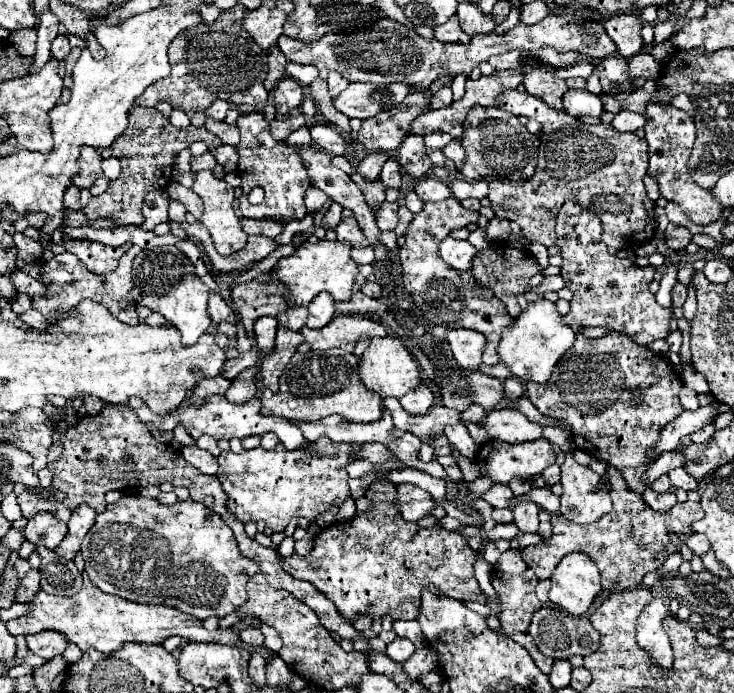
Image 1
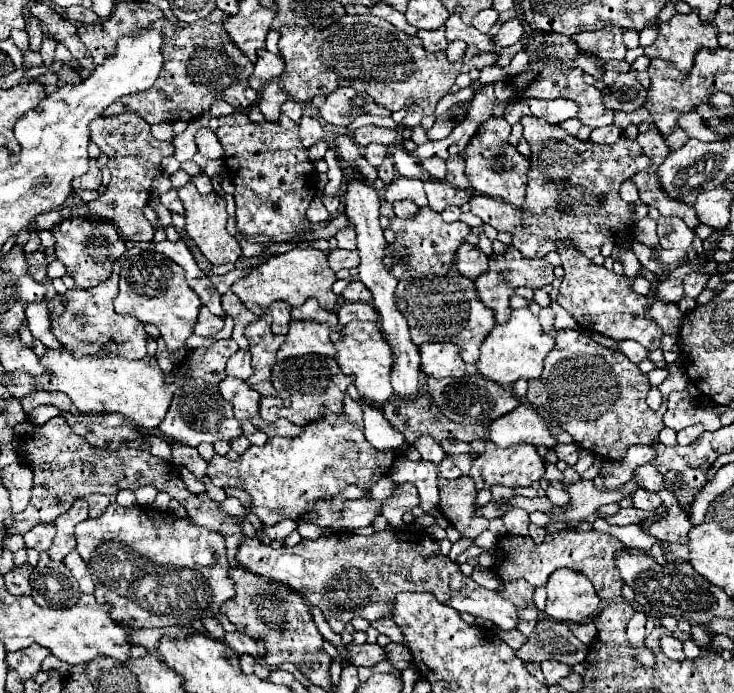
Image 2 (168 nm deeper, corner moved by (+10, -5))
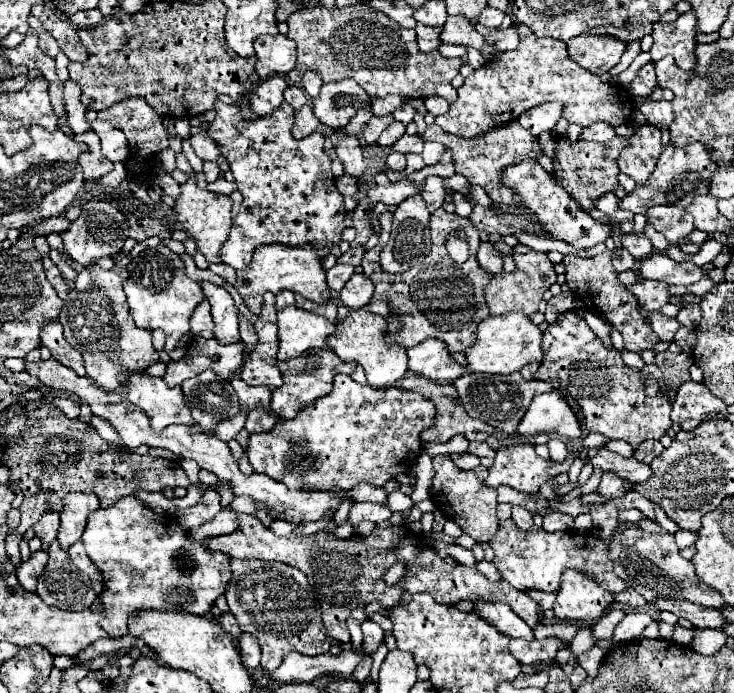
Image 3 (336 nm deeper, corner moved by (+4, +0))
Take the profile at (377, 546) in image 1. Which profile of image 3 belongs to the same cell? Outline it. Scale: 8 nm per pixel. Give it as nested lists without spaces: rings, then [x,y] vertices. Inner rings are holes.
[[[239,514],[239,528],[231,536],[213,538],[209,542],[209,548],[231,554],[231,558],[277,560],[301,570],[309,578],[309,584],[315,588],[315,594],[319,594],[323,626],[337,642],[349,642],[345,620],[355,608],[363,608],[369,602],[379,602],[385,610],[389,610],[401,602],[405,592],[427,592],[439,604],[457,604],[459,600],[503,602],[531,628],[541,622],[535,600],[531,600],[525,592],[511,588],[511,584],[507,584],[505,580],[491,582],[475,568],[467,568],[455,562],[451,556],[441,558],[437,550],[429,542],[425,542],[423,536],[409,532],[405,526],[395,526],[387,530],[375,528],[365,538],[337,538],[329,532],[315,532],[311,536],[275,536],[253,514]],[[399,560],[407,564],[401,586],[387,586],[383,576],[387,574],[391,564]]]

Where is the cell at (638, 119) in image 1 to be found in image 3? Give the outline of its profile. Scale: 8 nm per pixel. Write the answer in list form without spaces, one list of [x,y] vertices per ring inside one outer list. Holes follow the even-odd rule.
[[[595,122],[587,128],[583,128],[581,138],[583,140],[595,140],[595,142],[609,142],[615,136],[615,128],[611,124],[603,124],[603,122]]]

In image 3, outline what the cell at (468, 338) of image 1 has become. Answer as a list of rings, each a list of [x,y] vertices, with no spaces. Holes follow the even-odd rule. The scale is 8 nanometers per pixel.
[[[423,340],[421,344],[407,348],[409,370],[419,376],[427,376],[437,382],[453,382],[463,376],[465,368],[457,364],[443,340]]]

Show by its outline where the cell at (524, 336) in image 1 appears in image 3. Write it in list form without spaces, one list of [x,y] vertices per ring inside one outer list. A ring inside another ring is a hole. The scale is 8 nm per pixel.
[[[509,312],[509,314],[503,314],[503,316],[489,316],[477,328],[475,346],[471,346],[465,352],[467,368],[471,372],[485,372],[485,374],[513,374],[513,372],[519,372],[525,364],[543,360],[541,340],[543,340],[543,332],[523,312]]]

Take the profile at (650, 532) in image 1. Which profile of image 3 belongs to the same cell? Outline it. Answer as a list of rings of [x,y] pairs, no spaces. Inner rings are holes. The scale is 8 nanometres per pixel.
[[[505,520],[499,524],[499,532],[491,540],[491,548],[495,550],[493,564],[501,572],[503,580],[507,580],[517,590],[533,588],[533,590],[543,590],[543,592],[557,592],[561,584],[561,574],[567,568],[573,568],[577,572],[591,576],[607,592],[613,592],[613,594],[623,592],[625,582],[619,576],[615,576],[613,560],[609,558],[609,542],[613,540],[613,536],[609,536],[607,540],[599,540],[599,538],[591,540],[591,534],[583,534],[583,540],[587,540],[589,544],[579,548],[577,532],[571,532],[571,530],[555,532],[555,534],[549,534],[545,530],[523,532],[521,528],[515,526],[513,520]],[[597,542],[601,546],[599,550],[595,550]]]

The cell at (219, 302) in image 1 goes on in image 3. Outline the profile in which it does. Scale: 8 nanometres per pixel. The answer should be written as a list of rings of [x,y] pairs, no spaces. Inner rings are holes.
[[[203,300],[191,316],[191,332],[199,334],[203,330],[213,330],[213,328],[215,328],[215,322],[213,322],[213,316],[211,316],[211,306],[209,306],[207,300]]]

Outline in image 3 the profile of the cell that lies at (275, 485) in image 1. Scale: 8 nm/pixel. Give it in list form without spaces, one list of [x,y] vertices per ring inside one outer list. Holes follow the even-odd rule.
[[[345,374],[335,376],[333,390],[319,398],[315,404],[309,404],[295,416],[295,420],[281,420],[273,426],[271,432],[251,434],[247,456],[253,466],[253,472],[271,476],[277,482],[287,484],[295,490],[331,490],[339,486],[351,490],[361,482],[371,486],[383,486],[403,472],[411,472],[415,458],[421,454],[419,432],[433,424],[433,404],[425,396],[415,396],[415,392],[403,392],[401,388],[377,390],[371,386],[361,386]]]

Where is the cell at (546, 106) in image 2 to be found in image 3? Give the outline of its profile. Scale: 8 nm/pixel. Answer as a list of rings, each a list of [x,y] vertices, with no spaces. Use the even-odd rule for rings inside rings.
[[[547,102],[547,104],[541,104],[541,106],[529,108],[517,120],[533,136],[539,136],[541,132],[553,130],[553,126],[561,118],[561,114],[563,114],[563,104],[561,102]]]

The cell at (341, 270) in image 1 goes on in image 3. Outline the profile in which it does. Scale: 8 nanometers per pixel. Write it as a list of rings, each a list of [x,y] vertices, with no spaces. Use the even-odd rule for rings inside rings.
[[[267,244],[267,246],[259,246],[253,252],[253,260],[247,268],[237,270],[237,282],[235,282],[237,292],[243,296],[245,304],[249,310],[253,310],[255,314],[261,308],[263,302],[263,294],[265,292],[281,292],[281,290],[291,290],[295,294],[301,294],[307,300],[313,300],[317,304],[325,304],[327,300],[331,300],[331,290],[327,286],[325,280],[325,270],[321,264],[321,258],[317,256],[315,248],[311,248],[311,244],[303,246],[303,248],[287,248],[283,244]]]

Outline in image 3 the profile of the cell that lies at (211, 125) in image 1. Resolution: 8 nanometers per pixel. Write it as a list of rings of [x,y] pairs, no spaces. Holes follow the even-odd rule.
[[[195,132],[189,142],[201,160],[217,160],[221,156],[219,144],[215,144],[215,140],[207,132]]]

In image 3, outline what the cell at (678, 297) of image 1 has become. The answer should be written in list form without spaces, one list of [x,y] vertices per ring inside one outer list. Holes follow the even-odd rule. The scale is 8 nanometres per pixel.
[[[649,312],[647,318],[651,320],[651,328],[655,330],[655,334],[661,340],[669,340],[671,342],[673,336],[675,336],[675,332],[681,328],[681,324],[679,324],[677,318],[669,318],[669,316],[661,314],[661,312]]]

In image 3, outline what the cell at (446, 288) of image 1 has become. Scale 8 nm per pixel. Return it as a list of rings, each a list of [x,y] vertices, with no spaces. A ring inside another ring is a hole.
[[[439,208],[431,214],[431,254],[425,258],[425,262],[421,266],[411,268],[407,272],[391,274],[379,266],[379,254],[389,240],[393,212],[381,214],[379,222],[381,222],[379,242],[375,248],[365,252],[361,266],[363,266],[363,272],[375,284],[375,294],[373,294],[367,310],[373,314],[383,314],[383,318],[387,318],[387,308],[391,308],[391,312],[395,312],[395,316],[399,314],[399,320],[401,320],[399,324],[403,324],[403,332],[397,334],[397,332],[391,332],[391,320],[389,320],[387,342],[397,342],[403,348],[411,348],[427,338],[439,338],[439,340],[447,342],[451,352],[465,352],[467,348],[471,348],[477,340],[479,322],[489,318],[489,308],[485,304],[483,290],[485,290],[485,284],[491,280],[491,274],[483,272],[483,268],[479,268],[477,258],[475,258],[475,252],[481,242],[479,230],[471,224],[469,218],[461,218],[457,214],[447,214],[443,208]],[[453,232],[461,232],[469,244],[471,256],[463,264],[455,264],[445,248],[447,236]]]

